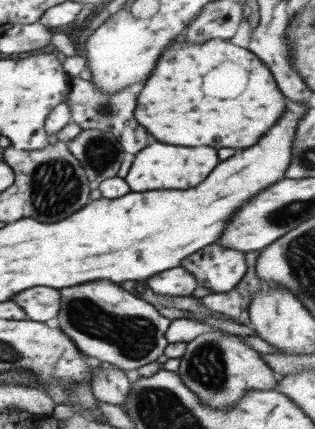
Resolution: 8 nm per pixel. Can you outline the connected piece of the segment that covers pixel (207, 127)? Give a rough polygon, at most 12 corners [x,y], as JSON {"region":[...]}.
{"region":[[226,39],[160,52],[134,118],[162,144],[248,148],[284,98]]}

